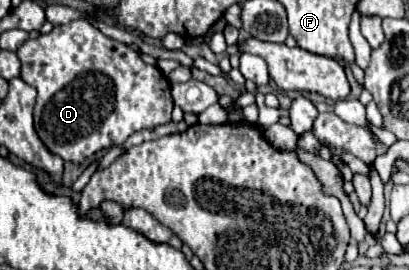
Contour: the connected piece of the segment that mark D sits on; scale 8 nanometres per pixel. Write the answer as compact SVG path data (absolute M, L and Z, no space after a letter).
M85 18L55 26L49 34L41 34L35 40L23 42L17 50L17 56L23 66L21 78L37 90L37 102L33 112L35 130L43 144L63 160L79 164L81 160L99 150L125 142L125 138L137 130L155 128L171 120L173 98L171 84L165 74L157 66L145 64L131 46L125 46L105 36Z

